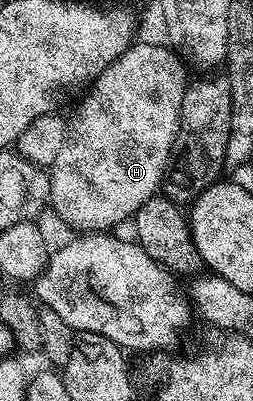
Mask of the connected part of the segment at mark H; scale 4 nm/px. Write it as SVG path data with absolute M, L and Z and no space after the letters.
M134 42L129 47L127 52L124 52L119 59L113 61L101 72L93 84L89 87L88 91L84 94L83 100L78 109L77 117L72 120L69 129L69 138L64 147L61 149L58 156L55 158L54 163L49 168L50 181L52 183L52 191L50 193L50 206L54 208L60 219L73 230L79 233L96 232L105 233L109 229L125 219L130 220L136 216L139 207L147 201L147 199L156 196L162 185L164 184L166 175L172 164L173 151L176 148L178 127L181 122L181 113L183 105L183 95L189 86L189 78L187 79L188 68L184 60L172 50L170 46L157 45L155 43L140 43Z

